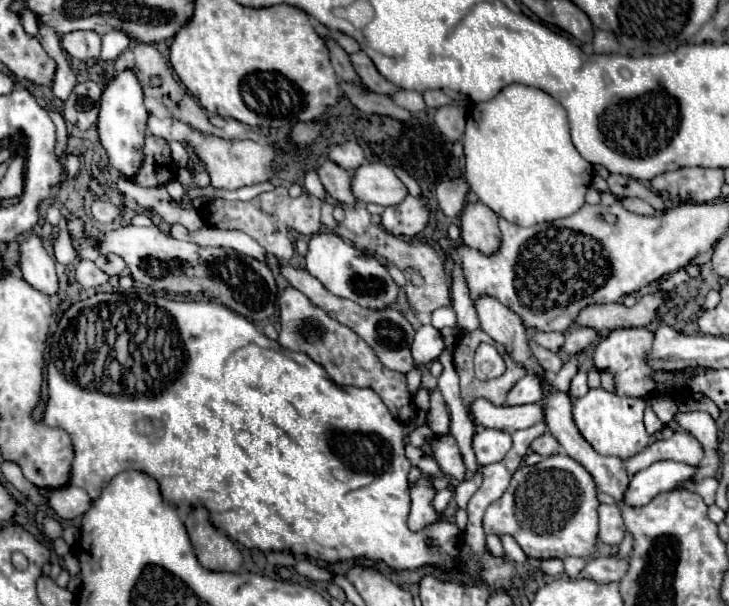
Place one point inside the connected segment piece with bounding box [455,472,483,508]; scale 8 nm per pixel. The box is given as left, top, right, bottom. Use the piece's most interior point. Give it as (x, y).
(464, 490)

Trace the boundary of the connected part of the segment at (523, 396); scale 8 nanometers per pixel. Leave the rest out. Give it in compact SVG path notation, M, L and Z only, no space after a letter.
M527 372L525 378L521 378L515 388L509 392L505 404L531 404L531 402L541 402L543 398L543 382L545 378L539 372Z

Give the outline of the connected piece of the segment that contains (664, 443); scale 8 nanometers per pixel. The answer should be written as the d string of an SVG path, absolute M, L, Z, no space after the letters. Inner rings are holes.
M675 432L673 438L657 440L657 442L649 444L645 450L641 450L639 454L623 460L623 466L625 466L627 474L633 476L639 470L643 470L659 460L675 460L675 462L683 462L689 466L697 466L701 462L701 458L703 458L703 448L701 448L699 440L693 438L691 434Z

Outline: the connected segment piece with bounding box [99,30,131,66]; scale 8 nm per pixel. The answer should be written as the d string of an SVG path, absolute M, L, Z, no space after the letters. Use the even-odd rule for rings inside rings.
M109 32L103 36L103 48L101 48L101 64L105 66L107 62L115 60L127 46L131 44L131 38L125 36L123 32Z

